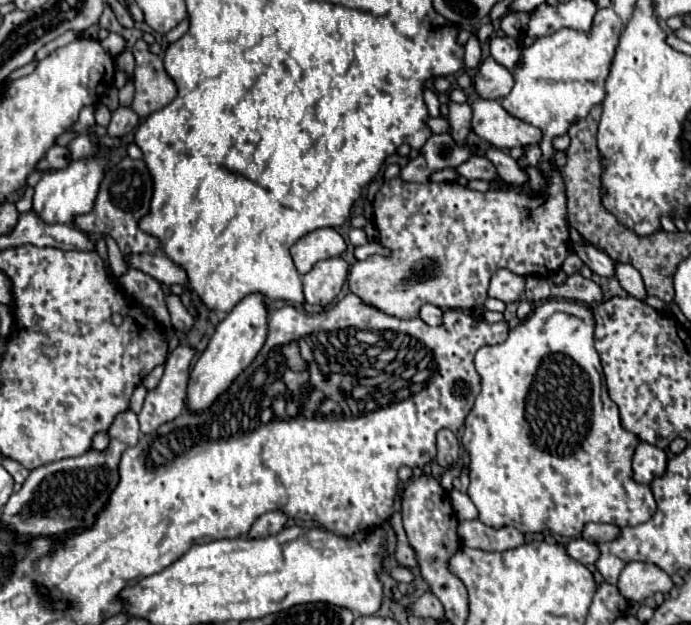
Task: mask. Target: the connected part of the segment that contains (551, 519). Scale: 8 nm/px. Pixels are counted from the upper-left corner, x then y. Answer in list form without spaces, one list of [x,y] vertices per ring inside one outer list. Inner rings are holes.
[[[547,301],[541,307],[533,311],[529,319],[519,323],[515,329],[509,331],[509,337],[499,343],[499,345],[485,345],[475,353],[475,367],[477,373],[481,375],[481,393],[471,409],[471,413],[465,419],[465,431],[461,437],[461,443],[465,451],[471,457],[469,463],[469,489],[467,495],[475,503],[479,511],[479,521],[489,525],[489,527],[515,527],[521,533],[543,533],[551,531],[555,535],[563,537],[579,537],[581,529],[585,523],[611,523],[617,527],[627,527],[627,525],[639,525],[651,519],[655,513],[655,499],[651,495],[649,485],[639,485],[631,479],[631,455],[639,443],[635,435],[625,431],[619,423],[619,417],[609,417],[603,409],[601,401],[601,363],[599,363],[599,353],[593,347],[593,331],[595,331],[595,321],[591,319],[591,309],[575,303],[575,301]]]

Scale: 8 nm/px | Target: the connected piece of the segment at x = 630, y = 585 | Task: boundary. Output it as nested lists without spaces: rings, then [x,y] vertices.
[[[627,563],[621,571],[617,587],[629,601],[643,601],[657,591],[669,593],[673,589],[673,581],[653,563]]]

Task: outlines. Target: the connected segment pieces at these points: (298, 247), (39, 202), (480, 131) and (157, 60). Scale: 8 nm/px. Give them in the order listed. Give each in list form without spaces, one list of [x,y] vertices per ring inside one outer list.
[[[323,227],[301,237],[291,247],[291,257],[293,257],[297,271],[305,275],[317,261],[339,257],[343,251],[345,251],[343,237],[335,229]]]
[[[99,153],[91,159],[71,161],[69,167],[63,171],[43,173],[39,183],[35,185],[35,195],[33,195],[33,211],[37,213],[37,217],[45,223],[73,223],[77,215],[89,213],[93,209],[95,195],[103,179],[105,165],[107,165],[107,155]]]
[[[477,99],[473,101],[471,107],[473,107],[473,131],[477,133],[477,137],[481,137],[483,141],[489,141],[497,149],[513,149],[521,145],[535,145],[541,141],[541,131],[537,127],[523,123],[521,119],[515,119],[513,115],[507,115],[507,111],[503,111],[499,101]]]
[[[139,39],[133,49],[135,57],[135,71],[133,71],[133,85],[135,95],[131,109],[145,119],[153,111],[159,111],[159,107],[165,107],[175,99],[175,83],[171,83],[171,77],[167,71],[163,71],[163,59],[159,55],[153,55],[143,39]]]

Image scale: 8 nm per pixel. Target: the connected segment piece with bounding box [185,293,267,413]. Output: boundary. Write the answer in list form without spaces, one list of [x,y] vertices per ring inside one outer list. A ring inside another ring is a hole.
[[[259,293],[247,295],[241,299],[233,311],[217,325],[207,349],[201,353],[199,361],[195,363],[189,383],[187,383],[187,397],[185,397],[185,407],[191,413],[201,413],[209,409],[223,391],[235,381],[235,377],[245,371],[259,349],[263,347],[267,337],[267,311],[265,311],[265,301]]]

